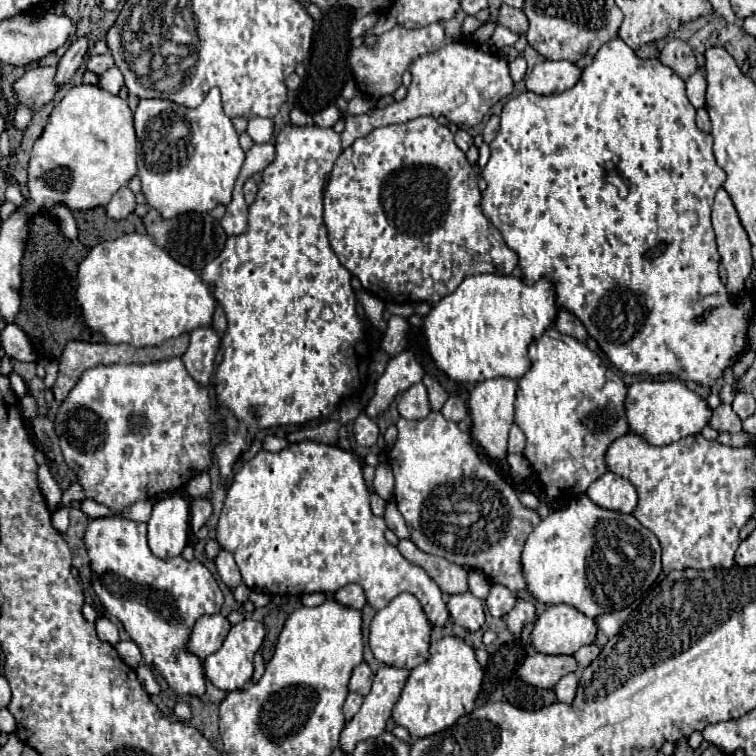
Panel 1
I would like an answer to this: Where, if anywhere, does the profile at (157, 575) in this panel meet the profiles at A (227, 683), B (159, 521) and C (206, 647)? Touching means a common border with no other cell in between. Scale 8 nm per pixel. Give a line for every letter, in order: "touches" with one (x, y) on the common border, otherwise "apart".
A: touches (203, 671)
B: touches (151, 550)
C: touches (191, 632)

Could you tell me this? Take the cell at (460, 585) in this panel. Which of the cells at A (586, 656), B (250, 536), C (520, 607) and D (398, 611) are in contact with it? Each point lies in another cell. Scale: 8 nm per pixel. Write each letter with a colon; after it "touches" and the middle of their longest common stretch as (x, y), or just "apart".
A: apart
B: touches (422, 568)
C: apart
D: apart

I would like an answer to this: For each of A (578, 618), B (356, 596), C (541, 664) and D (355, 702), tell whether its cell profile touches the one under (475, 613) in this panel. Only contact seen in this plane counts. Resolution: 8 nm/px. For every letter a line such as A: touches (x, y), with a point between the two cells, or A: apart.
A: apart
B: apart
C: apart
D: apart

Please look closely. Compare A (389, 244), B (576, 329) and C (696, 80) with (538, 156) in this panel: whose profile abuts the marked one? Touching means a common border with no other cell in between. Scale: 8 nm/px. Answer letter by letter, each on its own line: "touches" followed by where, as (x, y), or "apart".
A: touches (497, 229)
B: touches (577, 318)
C: touches (687, 96)

